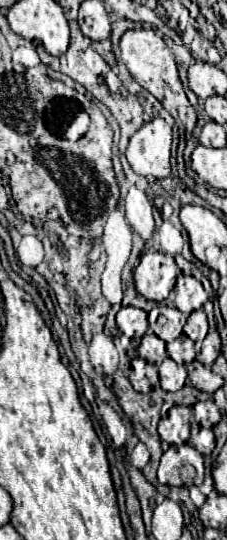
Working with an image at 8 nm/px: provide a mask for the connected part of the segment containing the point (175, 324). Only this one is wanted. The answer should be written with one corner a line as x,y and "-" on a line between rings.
157,306
149,312
149,328
163,342
173,342
187,322
187,316
181,314
175,306

